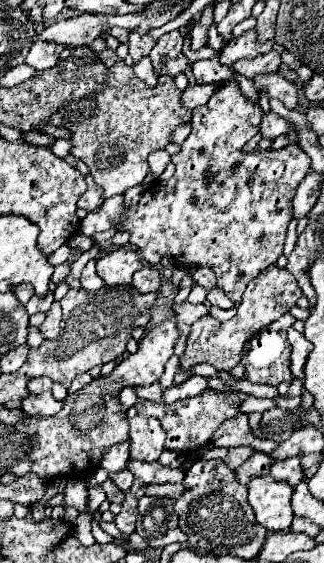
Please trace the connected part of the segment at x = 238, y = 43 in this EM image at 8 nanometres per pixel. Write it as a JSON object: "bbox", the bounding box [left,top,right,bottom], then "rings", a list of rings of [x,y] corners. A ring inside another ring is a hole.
{"bbox":[220,30,274,66],"rings":[[[248,30],[238,38],[232,38],[230,44],[224,46],[224,50],[220,52],[220,62],[224,66],[232,66],[234,62],[242,60],[242,58],[256,58],[262,52],[270,52],[272,50],[274,40],[268,40],[264,44],[258,44],[256,40],[256,30]]]}

